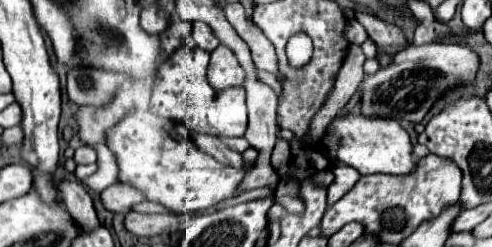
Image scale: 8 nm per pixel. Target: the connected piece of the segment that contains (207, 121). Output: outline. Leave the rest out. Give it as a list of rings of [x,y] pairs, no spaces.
[[[186,41],[176,53],[172,53],[160,67],[156,75],[156,85],[152,91],[152,111],[182,121],[188,129],[218,135],[218,137],[240,137],[240,129],[244,131],[248,125],[246,97],[242,89],[214,91],[208,85],[206,69],[208,69],[210,53],[199,49],[194,41]]]

